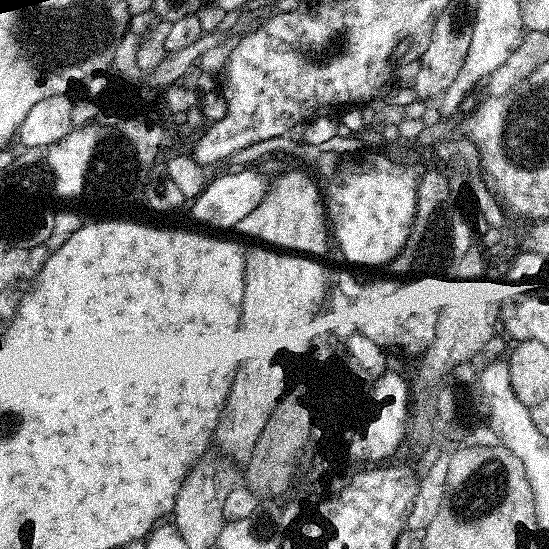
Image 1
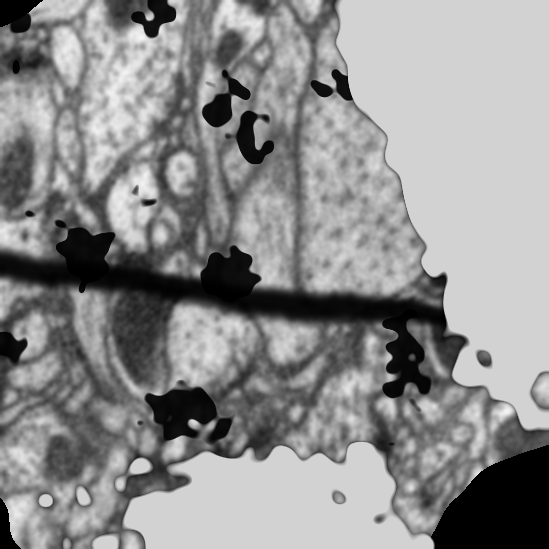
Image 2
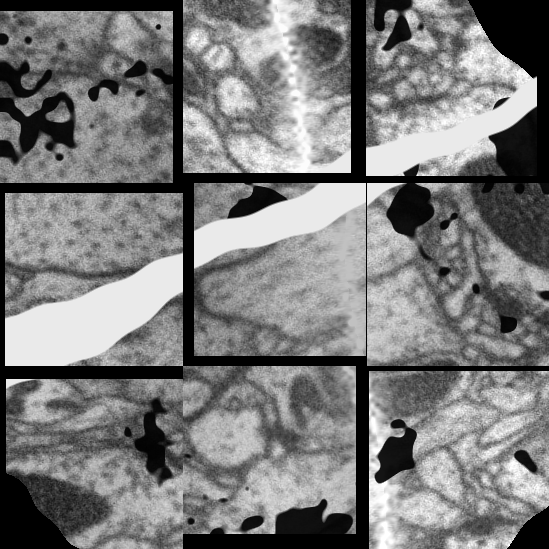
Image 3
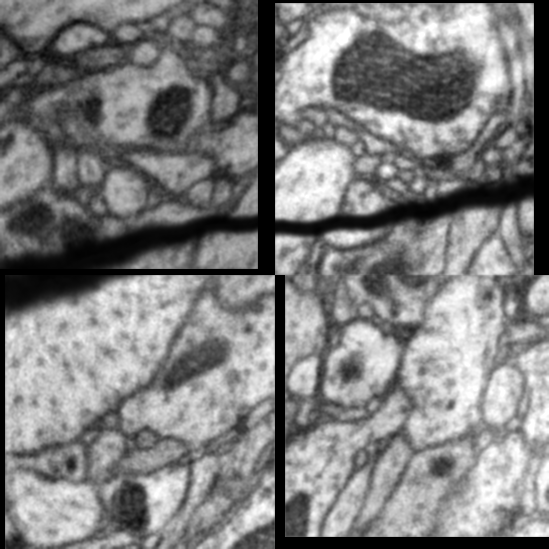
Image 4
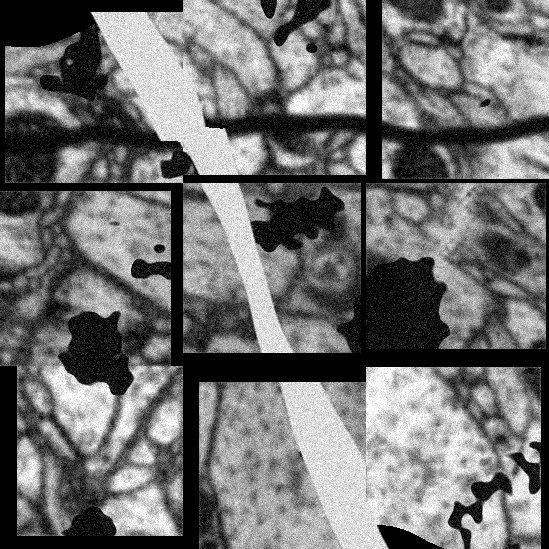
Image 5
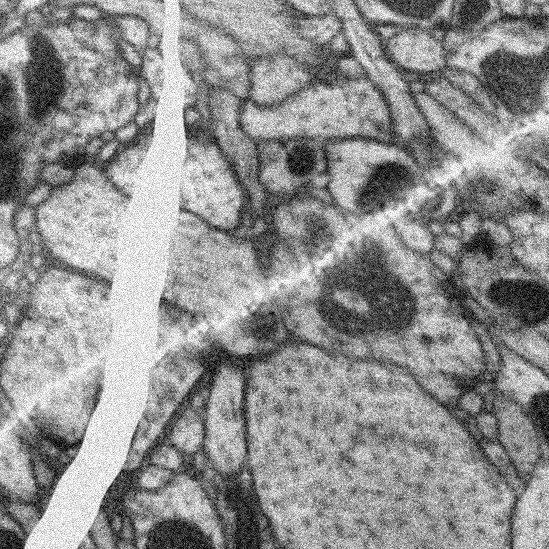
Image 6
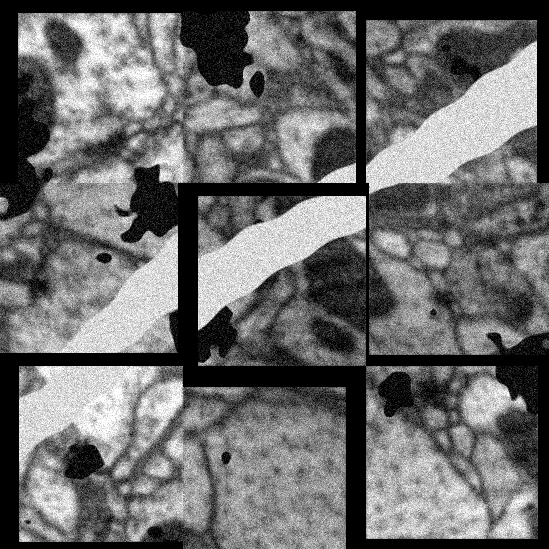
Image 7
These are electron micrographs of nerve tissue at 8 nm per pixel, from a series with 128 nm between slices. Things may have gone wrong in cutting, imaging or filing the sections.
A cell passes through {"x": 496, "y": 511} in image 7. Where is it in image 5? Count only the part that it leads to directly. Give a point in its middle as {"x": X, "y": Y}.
{"x": 513, "y": 404}

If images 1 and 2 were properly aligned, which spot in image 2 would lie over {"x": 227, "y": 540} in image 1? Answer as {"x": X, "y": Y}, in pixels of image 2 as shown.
{"x": 250, "y": 20}

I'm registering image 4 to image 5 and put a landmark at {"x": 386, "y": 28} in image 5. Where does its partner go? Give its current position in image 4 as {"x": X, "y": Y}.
{"x": 539, "y": 344}

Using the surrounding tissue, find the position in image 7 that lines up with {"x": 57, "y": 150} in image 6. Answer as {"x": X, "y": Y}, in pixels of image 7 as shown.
{"x": 90, "y": 142}

